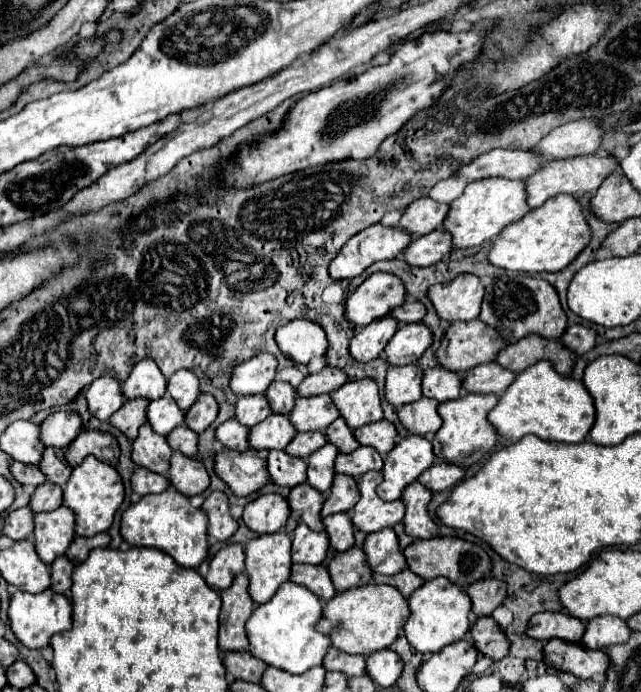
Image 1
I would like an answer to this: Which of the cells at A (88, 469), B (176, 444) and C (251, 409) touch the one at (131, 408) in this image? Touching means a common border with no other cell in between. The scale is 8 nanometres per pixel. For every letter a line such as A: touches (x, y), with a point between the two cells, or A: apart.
A: apart
B: apart
C: apart

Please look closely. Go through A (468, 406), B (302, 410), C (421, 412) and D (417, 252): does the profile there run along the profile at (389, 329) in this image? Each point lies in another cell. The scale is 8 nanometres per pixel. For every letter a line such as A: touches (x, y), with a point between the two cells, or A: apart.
A: apart
B: apart
C: apart
D: apart

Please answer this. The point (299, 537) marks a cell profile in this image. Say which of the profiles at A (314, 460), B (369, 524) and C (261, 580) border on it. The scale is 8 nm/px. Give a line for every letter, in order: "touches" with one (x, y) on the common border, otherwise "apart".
A: apart
B: apart
C: touches (290, 550)

